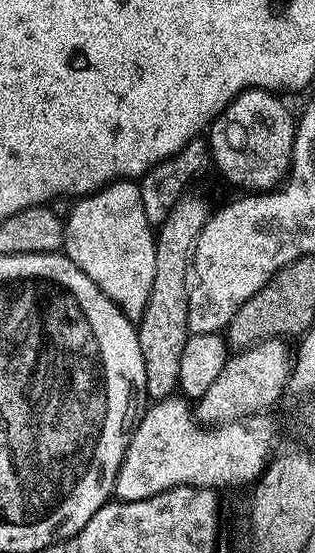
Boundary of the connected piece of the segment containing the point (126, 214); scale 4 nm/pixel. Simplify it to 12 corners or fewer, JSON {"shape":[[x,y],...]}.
{"shape":[[138,184],[78,198],[65,256],[130,321],[153,291]]}

